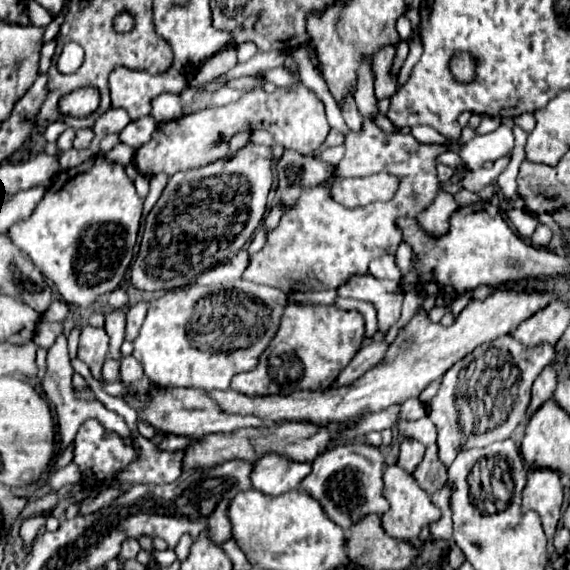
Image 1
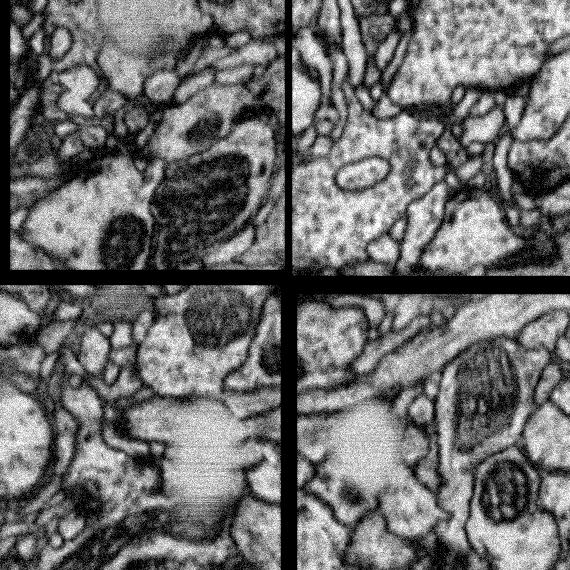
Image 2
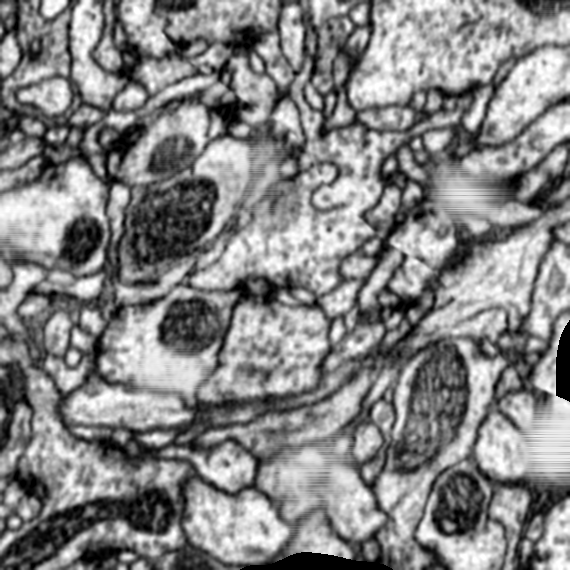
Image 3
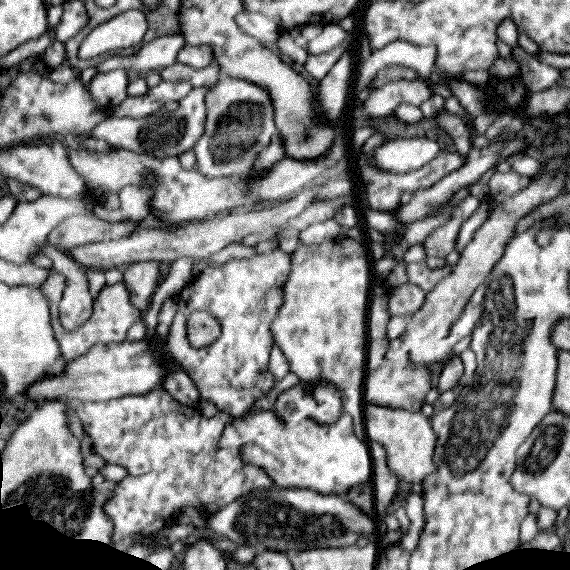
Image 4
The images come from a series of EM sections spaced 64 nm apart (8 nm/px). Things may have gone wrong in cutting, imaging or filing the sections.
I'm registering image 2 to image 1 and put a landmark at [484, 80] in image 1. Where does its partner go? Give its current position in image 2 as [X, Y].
[480, 52]

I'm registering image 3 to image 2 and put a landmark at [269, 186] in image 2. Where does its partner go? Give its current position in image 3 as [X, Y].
[237, 207]

